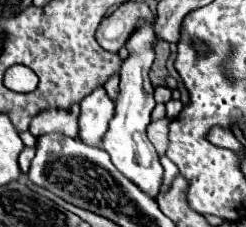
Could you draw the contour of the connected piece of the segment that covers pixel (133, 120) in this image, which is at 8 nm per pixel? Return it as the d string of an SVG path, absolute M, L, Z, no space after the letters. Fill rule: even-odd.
M139 23L135 33L127 41L129 57L123 61L121 67L121 91L115 101L115 117L109 123L109 131L103 137L103 149L109 153L113 165L129 179L133 181L141 191L145 191L151 199L157 199L161 183L163 183L163 167L159 163L157 151L147 139L147 125L151 123L151 113L155 109L155 97L153 97L153 83L149 79L149 69L153 65L155 53L151 49L153 43L153 25L151 23Z

